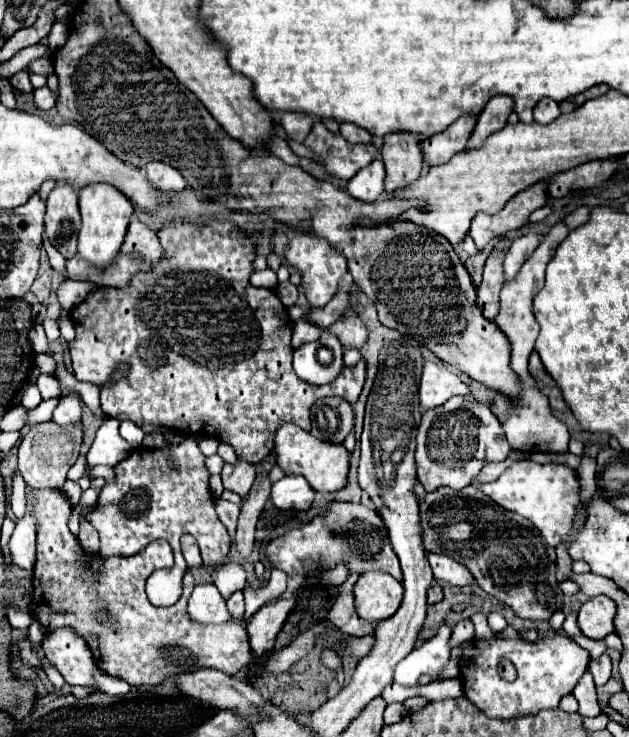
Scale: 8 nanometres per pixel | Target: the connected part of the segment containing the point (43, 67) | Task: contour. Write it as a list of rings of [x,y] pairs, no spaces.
[[[38,58],[38,60],[30,62],[28,70],[30,70],[30,72],[34,72],[34,74],[42,74],[42,76],[50,76],[54,68],[52,68],[52,62],[50,62],[50,58]]]

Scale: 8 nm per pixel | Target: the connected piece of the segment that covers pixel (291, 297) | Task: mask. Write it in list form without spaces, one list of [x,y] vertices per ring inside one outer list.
[[[286,282],[286,284],[278,284],[276,286],[276,296],[280,298],[280,302],[290,308],[296,304],[296,298],[298,298],[298,288],[292,284],[292,282]]]

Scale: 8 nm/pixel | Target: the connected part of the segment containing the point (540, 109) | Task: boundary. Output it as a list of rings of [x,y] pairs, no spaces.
[[[542,98],[536,106],[534,106],[534,120],[540,124],[548,124],[552,120],[556,120],[560,116],[560,108],[556,100],[550,98]]]

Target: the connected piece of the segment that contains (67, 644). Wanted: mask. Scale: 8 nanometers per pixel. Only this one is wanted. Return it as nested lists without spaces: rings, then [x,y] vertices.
[[[58,628],[44,638],[46,658],[60,670],[68,684],[92,686],[96,660],[88,644],[72,628]]]

